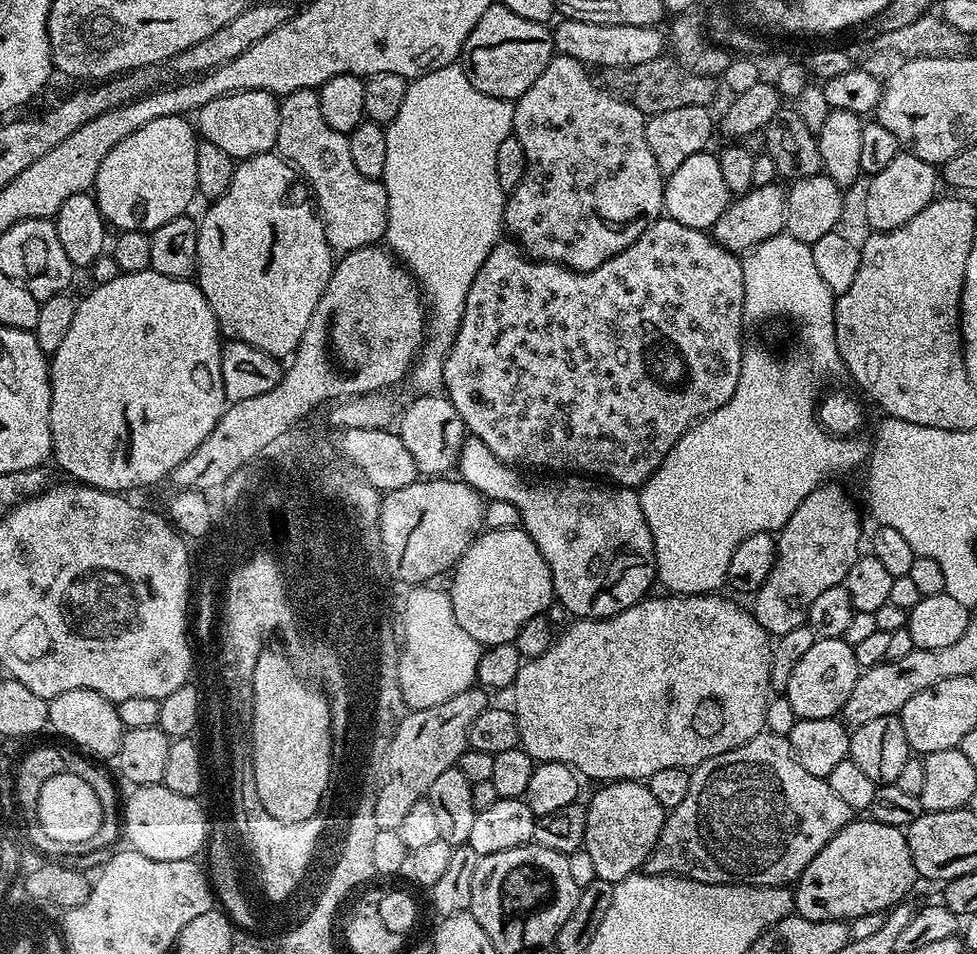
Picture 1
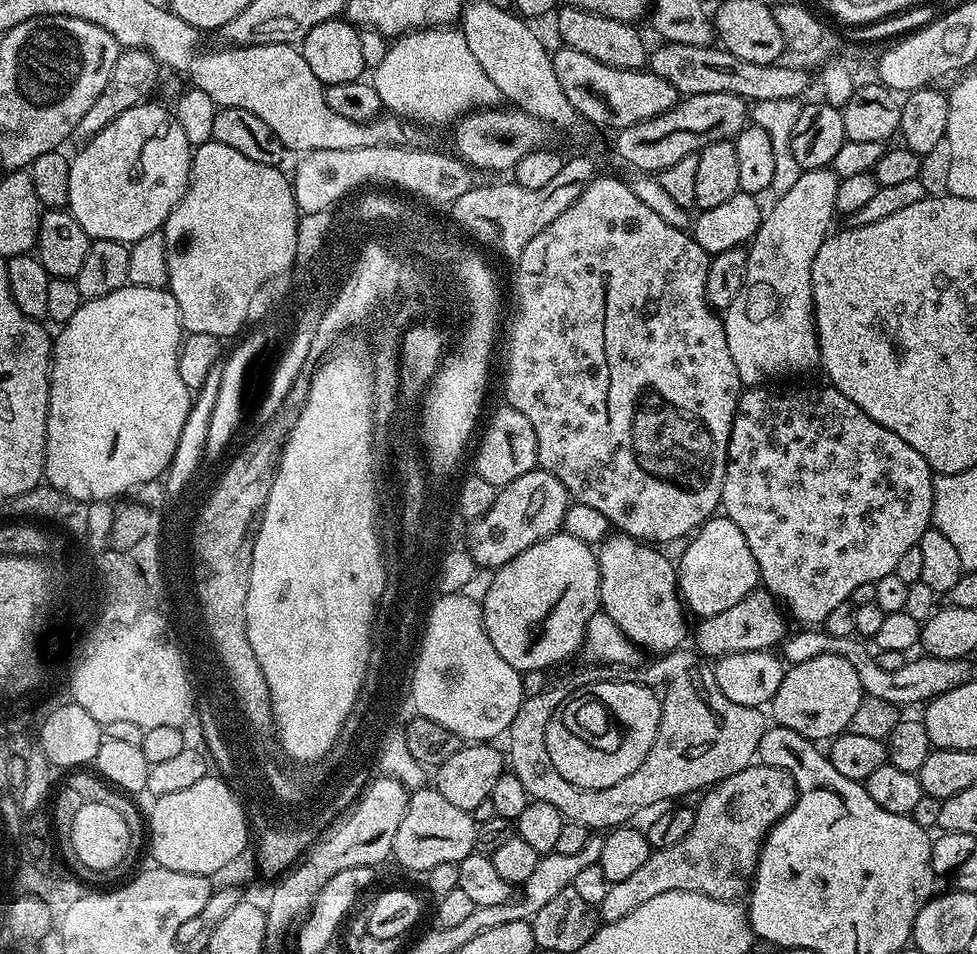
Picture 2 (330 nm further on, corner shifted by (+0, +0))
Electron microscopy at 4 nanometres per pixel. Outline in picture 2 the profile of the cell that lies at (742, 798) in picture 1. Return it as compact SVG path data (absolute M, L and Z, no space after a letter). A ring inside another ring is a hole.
M753 762L730 774L730 778L713 784L700 798L700 804L695 805L694 827L682 842L655 849L637 872L629 874L622 882L608 885L606 898L602 898L598 906L603 923L618 922L618 918L626 918L626 914L650 902L650 898L667 892L693 892L706 894L706 898L733 902L749 895L756 879L760 847L770 829L796 801L794 778L784 768Z

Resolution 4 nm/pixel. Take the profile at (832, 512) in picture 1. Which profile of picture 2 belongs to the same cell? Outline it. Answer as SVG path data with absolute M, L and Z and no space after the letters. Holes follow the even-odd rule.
M760 586L755 592L746 594L742 602L722 610L722 614L703 617L697 623L700 625L697 628L695 625L694 628L694 636L696 632L694 648L705 658L719 658L728 655L729 652L772 650L783 641L785 636L789 635L790 627L788 628L787 623L789 624L789 621L786 619L786 612L780 601L770 595L767 588Z

